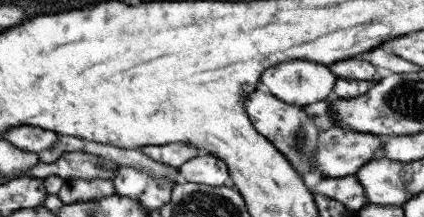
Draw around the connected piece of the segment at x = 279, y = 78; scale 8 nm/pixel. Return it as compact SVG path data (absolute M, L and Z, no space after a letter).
M306 60L282 62L266 69L260 79L271 95L301 108L333 96L336 81L328 66Z

